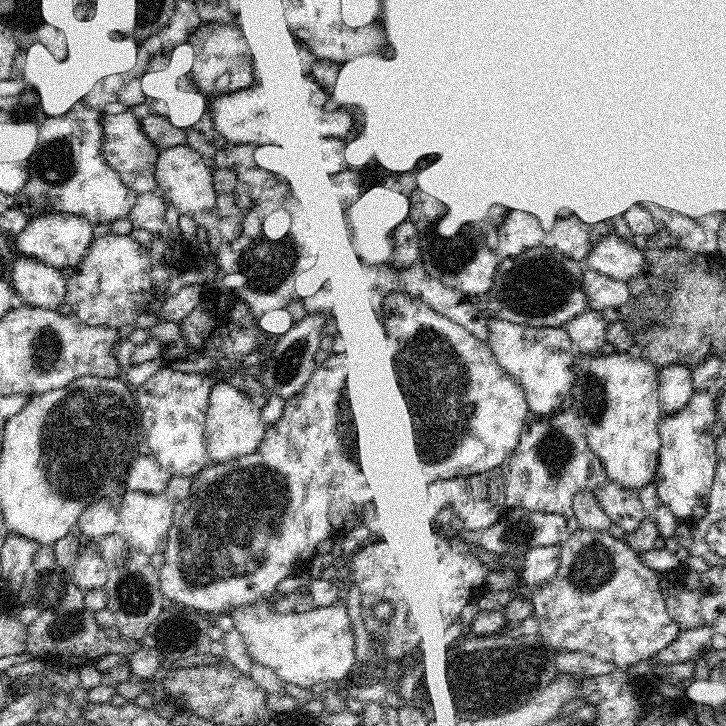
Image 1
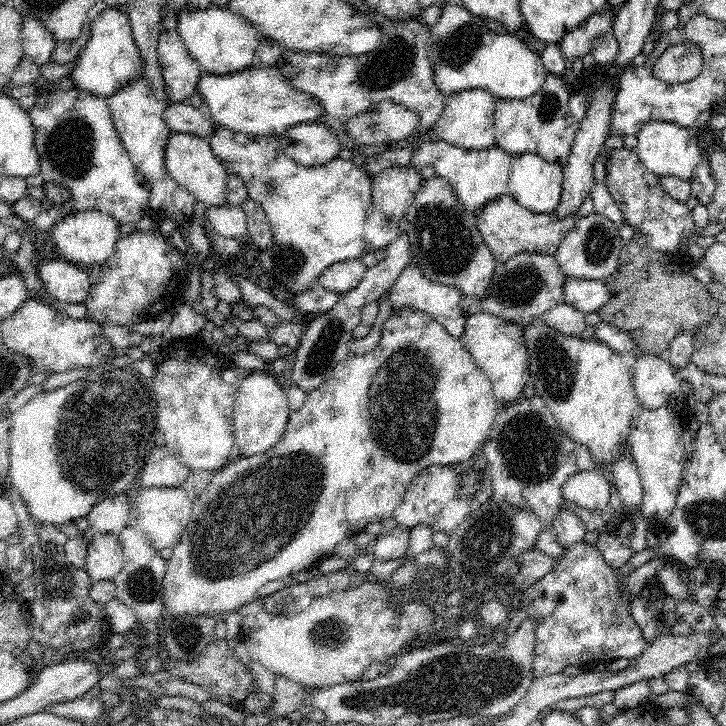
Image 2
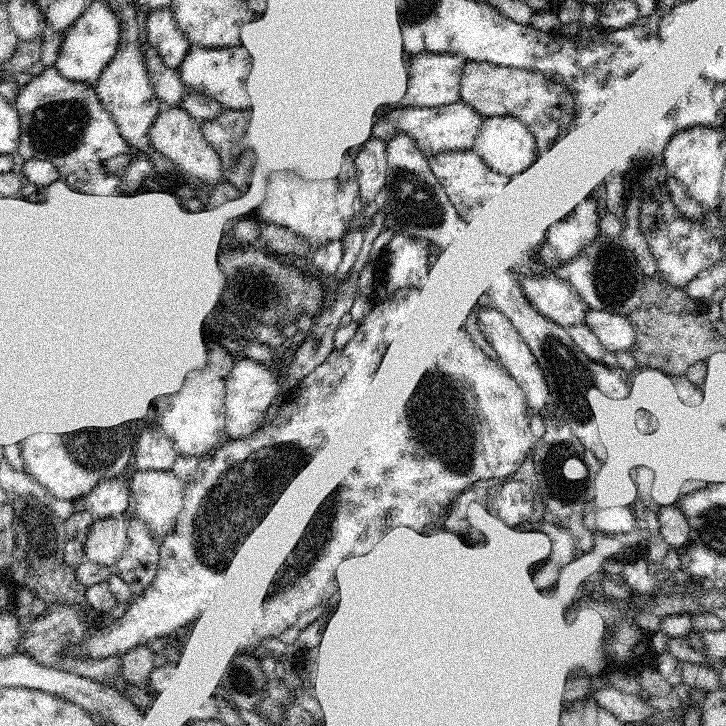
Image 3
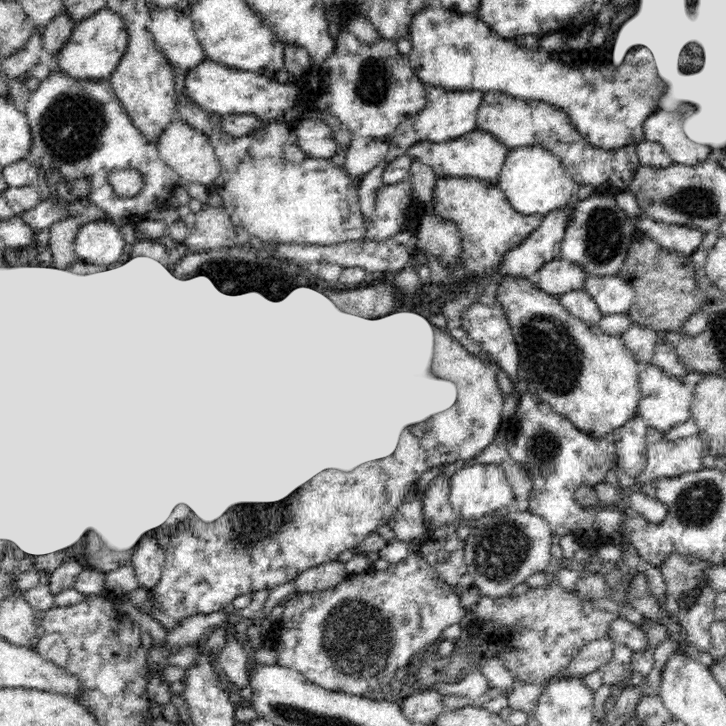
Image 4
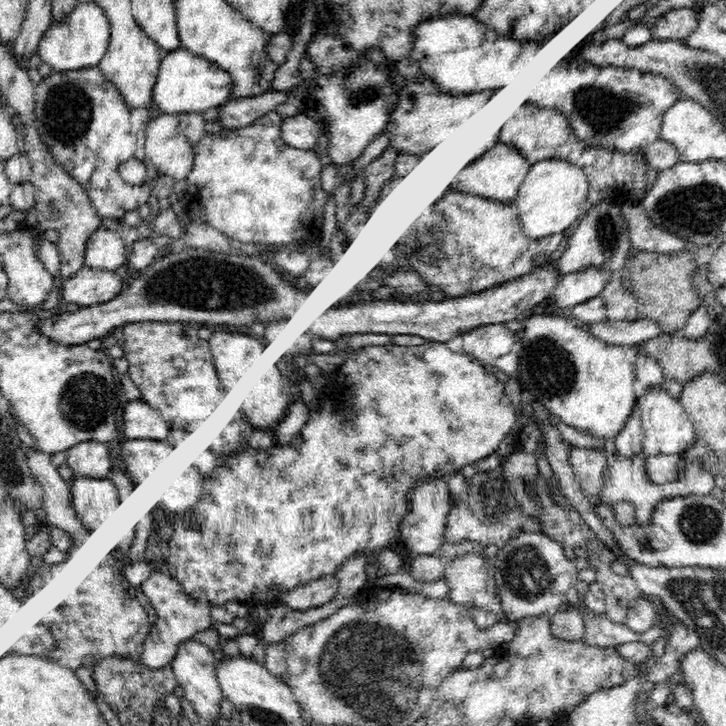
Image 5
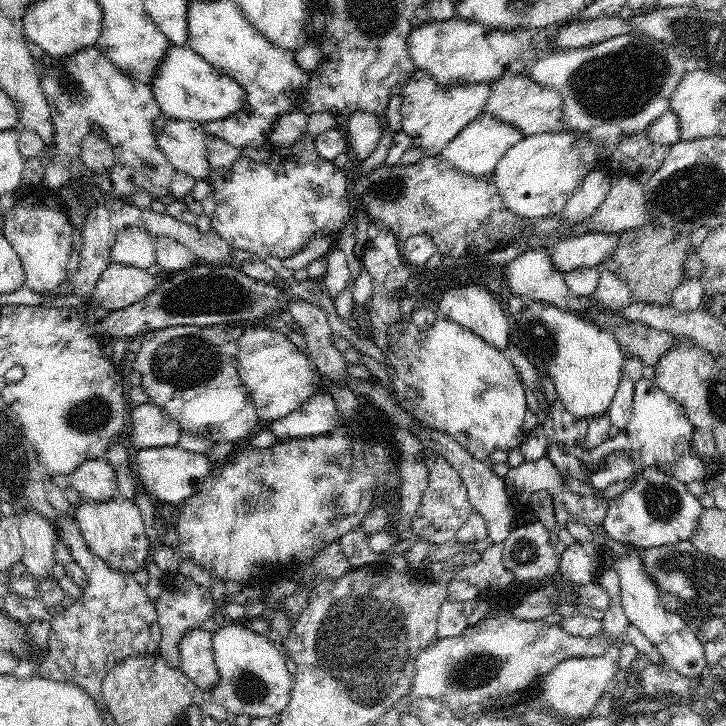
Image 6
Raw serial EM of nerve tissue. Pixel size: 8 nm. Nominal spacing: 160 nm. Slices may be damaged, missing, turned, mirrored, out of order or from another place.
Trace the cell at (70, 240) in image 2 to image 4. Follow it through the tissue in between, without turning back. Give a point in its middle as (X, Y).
(101, 243)

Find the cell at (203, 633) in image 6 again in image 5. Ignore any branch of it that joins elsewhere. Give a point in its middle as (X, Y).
(194, 671)

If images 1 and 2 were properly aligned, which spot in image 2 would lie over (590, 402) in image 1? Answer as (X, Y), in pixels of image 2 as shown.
(562, 397)

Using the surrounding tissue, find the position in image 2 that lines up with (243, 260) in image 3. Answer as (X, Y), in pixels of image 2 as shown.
(239, 263)

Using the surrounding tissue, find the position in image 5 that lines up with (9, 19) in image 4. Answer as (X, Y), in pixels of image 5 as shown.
(4, 15)

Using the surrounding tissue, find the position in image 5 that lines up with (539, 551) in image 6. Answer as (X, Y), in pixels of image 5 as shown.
(547, 567)

